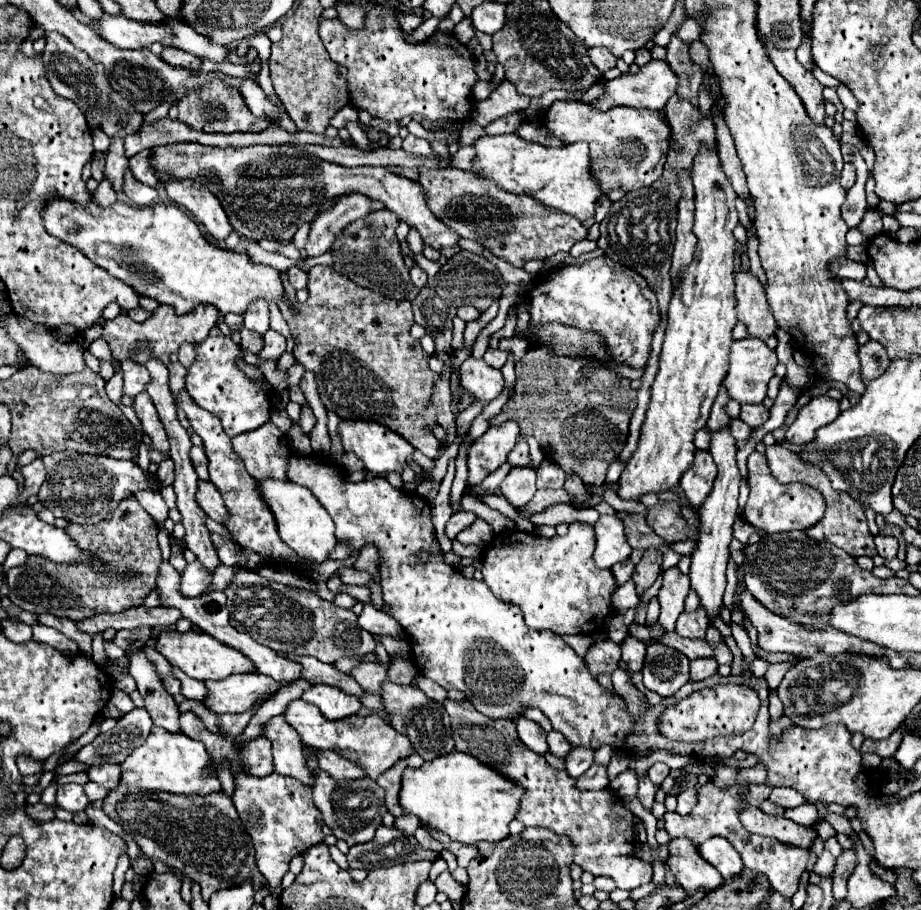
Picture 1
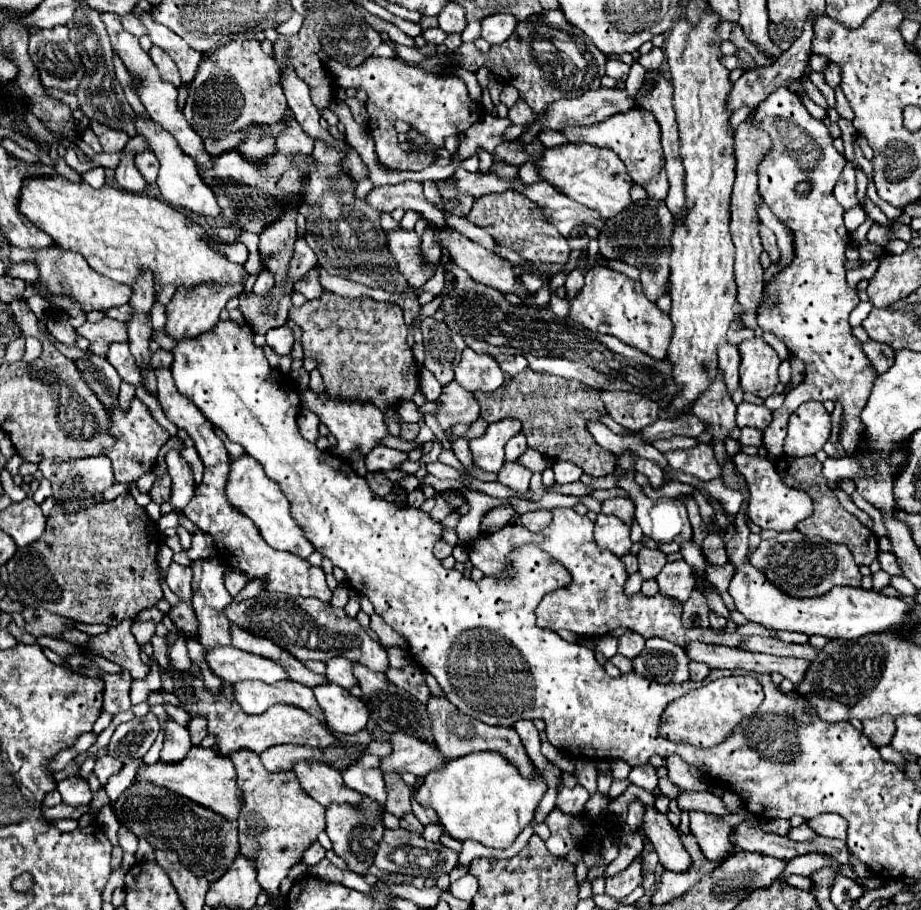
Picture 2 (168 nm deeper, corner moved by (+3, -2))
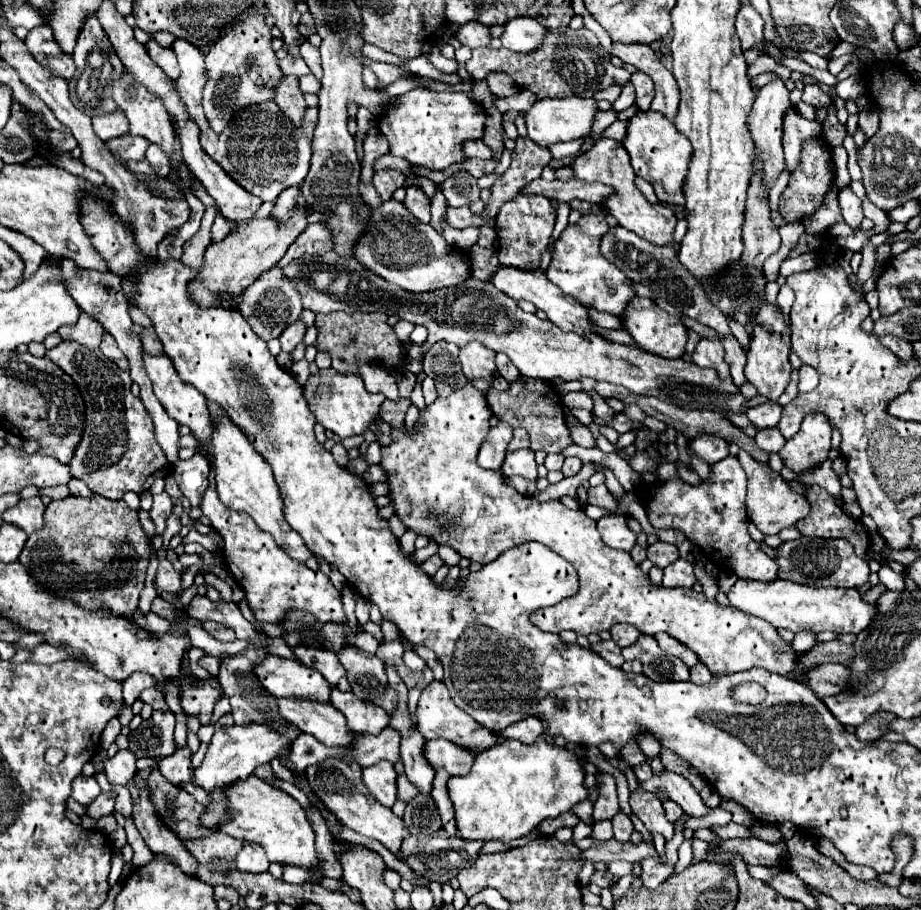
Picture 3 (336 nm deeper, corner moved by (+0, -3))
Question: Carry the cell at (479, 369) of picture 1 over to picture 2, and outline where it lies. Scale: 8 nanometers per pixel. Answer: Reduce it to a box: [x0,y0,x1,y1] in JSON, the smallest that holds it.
[455,348,503,393]

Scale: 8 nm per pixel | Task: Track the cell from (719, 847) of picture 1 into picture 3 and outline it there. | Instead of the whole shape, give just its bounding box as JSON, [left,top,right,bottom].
[638,771,712,819]

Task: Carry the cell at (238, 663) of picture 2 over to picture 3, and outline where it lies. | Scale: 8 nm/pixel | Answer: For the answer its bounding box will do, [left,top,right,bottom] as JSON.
[256,655,332,703]

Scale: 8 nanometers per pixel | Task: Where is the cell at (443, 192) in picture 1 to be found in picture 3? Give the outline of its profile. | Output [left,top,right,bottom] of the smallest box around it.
[496,195,556,269]

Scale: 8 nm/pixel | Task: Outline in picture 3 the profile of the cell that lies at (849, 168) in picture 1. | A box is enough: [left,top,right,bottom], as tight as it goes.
[838,187,864,229]

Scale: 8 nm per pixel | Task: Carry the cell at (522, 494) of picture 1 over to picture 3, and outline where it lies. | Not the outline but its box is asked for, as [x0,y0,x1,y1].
[502,449,536,481]

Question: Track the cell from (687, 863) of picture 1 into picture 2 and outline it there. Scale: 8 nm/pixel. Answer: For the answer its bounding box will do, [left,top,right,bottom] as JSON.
[643,804,691,872]

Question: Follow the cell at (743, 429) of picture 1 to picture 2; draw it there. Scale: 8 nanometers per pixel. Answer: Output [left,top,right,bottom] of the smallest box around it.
[741,428,763,446]

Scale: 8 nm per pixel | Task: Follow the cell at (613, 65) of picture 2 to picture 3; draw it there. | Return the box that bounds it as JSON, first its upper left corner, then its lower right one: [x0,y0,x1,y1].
[630,71,654,111]

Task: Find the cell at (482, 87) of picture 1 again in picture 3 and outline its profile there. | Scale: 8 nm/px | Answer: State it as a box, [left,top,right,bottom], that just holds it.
[370,61,404,87]

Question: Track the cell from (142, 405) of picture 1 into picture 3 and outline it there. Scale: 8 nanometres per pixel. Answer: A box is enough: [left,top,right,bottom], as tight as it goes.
[46,341,170,499]

